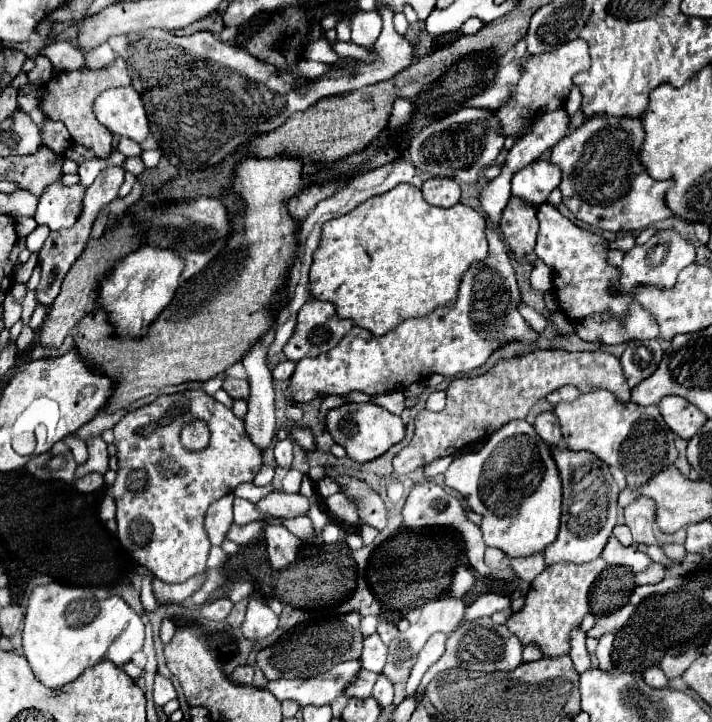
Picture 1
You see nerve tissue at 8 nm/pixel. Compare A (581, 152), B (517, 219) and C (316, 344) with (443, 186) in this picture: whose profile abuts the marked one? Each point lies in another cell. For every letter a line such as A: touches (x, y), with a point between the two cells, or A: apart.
A: apart
B: apart
C: apart

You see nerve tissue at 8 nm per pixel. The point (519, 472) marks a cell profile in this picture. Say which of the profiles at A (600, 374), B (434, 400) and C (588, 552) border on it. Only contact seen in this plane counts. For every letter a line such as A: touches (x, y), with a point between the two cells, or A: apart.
A: touches (504, 425)
B: apart
C: touches (561, 501)

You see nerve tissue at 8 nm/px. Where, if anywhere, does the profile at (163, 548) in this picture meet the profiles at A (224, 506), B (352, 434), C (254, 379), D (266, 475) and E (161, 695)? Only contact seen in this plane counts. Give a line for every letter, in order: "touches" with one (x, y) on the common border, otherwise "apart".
A: touches (204, 516)
B: apart
C: touches (251, 438)
D: touches (257, 472)
E: apart

